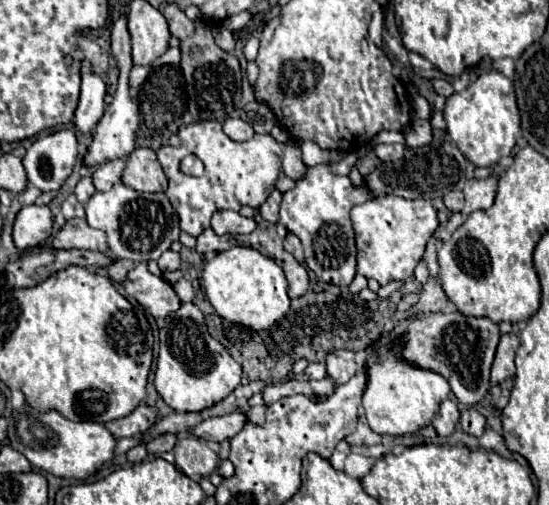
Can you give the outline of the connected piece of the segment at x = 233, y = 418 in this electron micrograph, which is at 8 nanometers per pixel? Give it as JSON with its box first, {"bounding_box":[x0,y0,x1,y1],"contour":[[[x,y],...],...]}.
{"bounding_box":[191,412,247,442],"contour":[[[233,412],[231,416],[203,420],[201,424],[191,428],[191,434],[213,442],[223,442],[227,438],[233,438],[237,432],[241,432],[241,428],[245,426],[245,418],[247,418],[247,412]]]}

